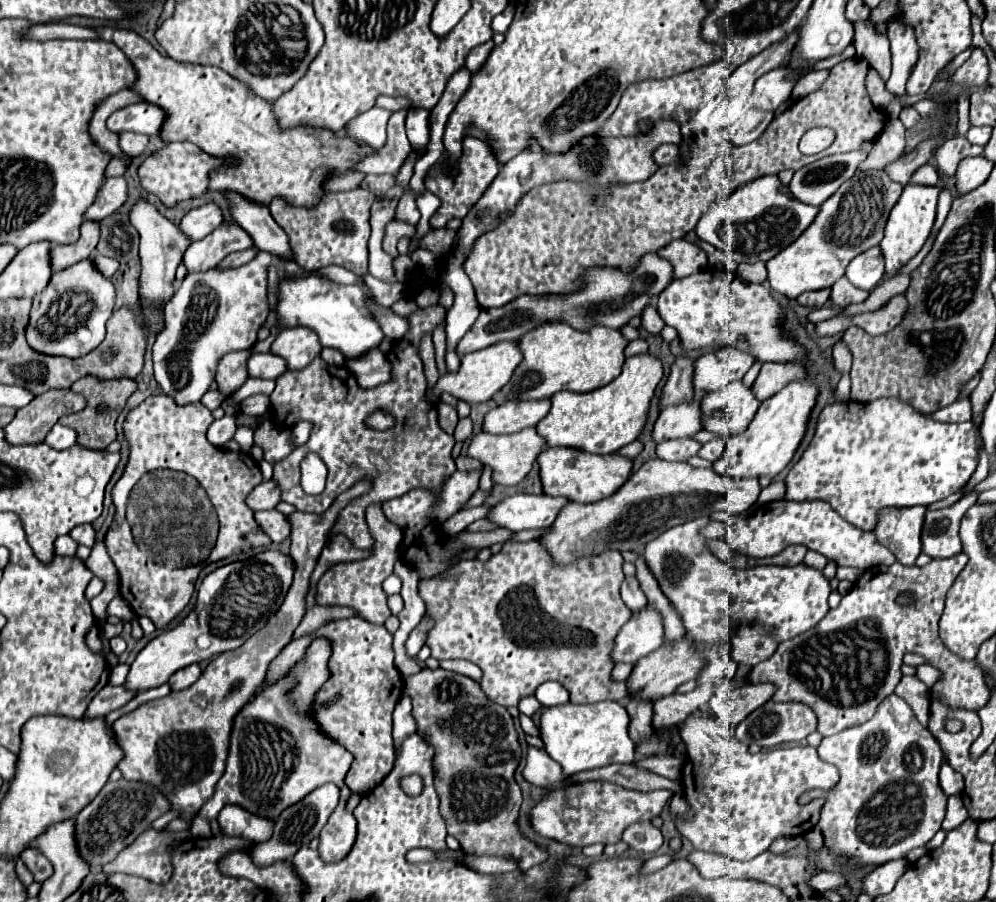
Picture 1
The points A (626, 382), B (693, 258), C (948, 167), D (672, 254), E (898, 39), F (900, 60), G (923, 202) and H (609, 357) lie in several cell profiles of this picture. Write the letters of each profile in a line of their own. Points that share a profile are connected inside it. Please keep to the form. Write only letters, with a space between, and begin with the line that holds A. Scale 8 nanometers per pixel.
A
B D
C
E F
G
H

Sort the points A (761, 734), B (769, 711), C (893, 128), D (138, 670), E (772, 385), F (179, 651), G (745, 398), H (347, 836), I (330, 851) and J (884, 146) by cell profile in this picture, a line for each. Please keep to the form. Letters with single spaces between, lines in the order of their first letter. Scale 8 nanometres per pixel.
A B
C J
D F
E
G
H I

